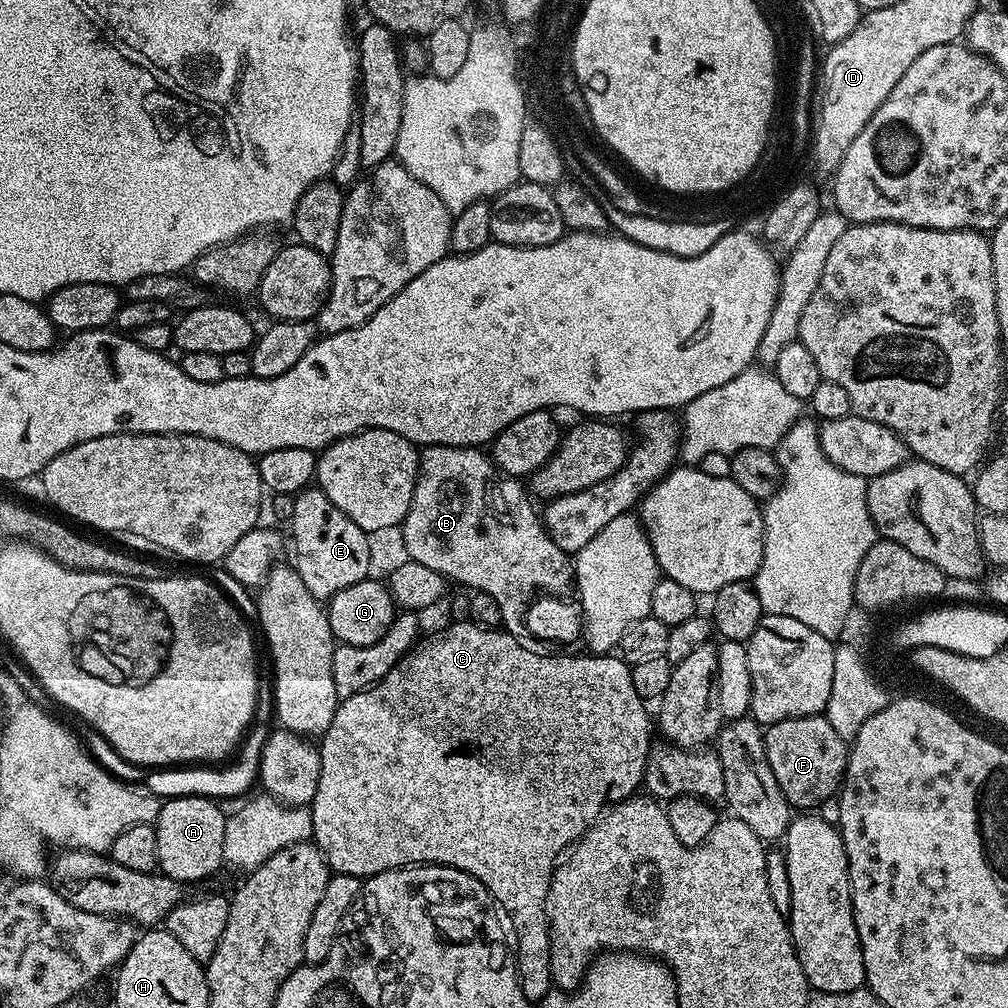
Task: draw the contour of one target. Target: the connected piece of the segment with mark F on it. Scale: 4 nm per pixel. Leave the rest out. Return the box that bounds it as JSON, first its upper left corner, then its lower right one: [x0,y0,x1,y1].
[763,715,849,810]

